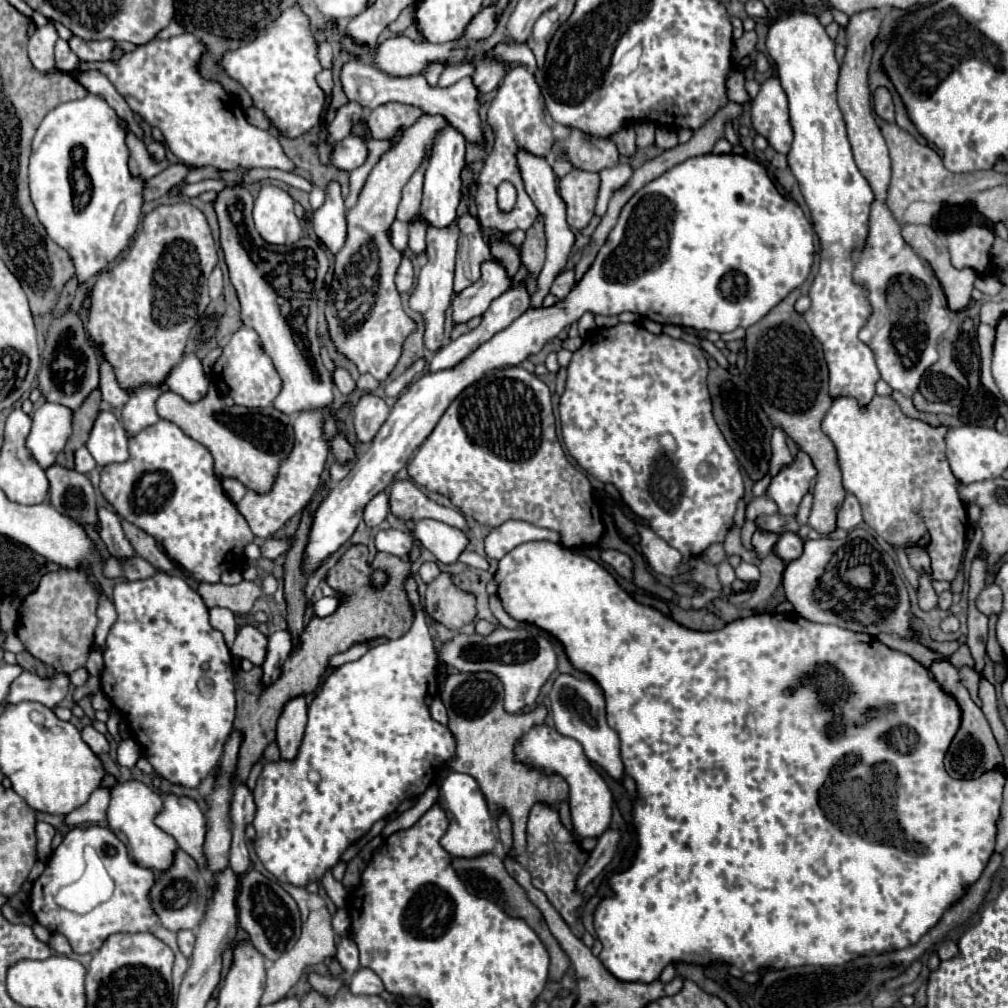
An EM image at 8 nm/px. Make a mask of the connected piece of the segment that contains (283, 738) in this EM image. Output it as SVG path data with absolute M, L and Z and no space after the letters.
M295 697L285 705L285 711L281 713L281 719L277 723L277 745L281 751L281 759L293 761L301 739L307 727L307 703L305 697Z

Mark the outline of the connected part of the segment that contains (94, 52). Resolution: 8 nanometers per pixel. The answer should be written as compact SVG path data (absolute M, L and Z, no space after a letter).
M71 37L69 39L71 51L81 59L81 61L107 61L111 59L115 49L123 51L133 51L133 43L115 43L115 41L85 41L81 37Z

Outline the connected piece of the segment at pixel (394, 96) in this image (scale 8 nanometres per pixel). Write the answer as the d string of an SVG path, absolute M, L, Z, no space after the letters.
M351 59L341 67L341 87L343 87L343 93L347 95L349 101L359 101L365 109L375 109L383 103L399 101L399 103L419 107L429 115L441 115L457 131L461 131L469 143L475 143L481 149L487 147L487 141L483 137L483 123L479 117L479 105L481 105L479 103L479 89L473 83L473 77L465 77L465 79L457 81L455 85L441 89L441 87L429 87L425 77L421 77L421 75L413 77L413 79L393 79L393 77L387 77L385 73L377 71L369 63L361 63L361 61Z

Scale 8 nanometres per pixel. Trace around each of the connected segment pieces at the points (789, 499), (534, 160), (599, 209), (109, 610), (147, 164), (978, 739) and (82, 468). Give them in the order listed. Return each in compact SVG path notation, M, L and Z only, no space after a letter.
M797 447L797 455L793 461L771 479L767 487L767 497L777 503L779 515L797 515L801 499L809 493L813 479L817 477L817 467L811 457Z
M519 149L517 151L517 167L521 171L521 177L523 177L523 183L525 183L525 189L531 197L531 201L535 203L535 207L539 209L539 213L545 217L545 235L547 235L547 259L545 259L545 265L539 273L539 291L531 297L531 305L533 307L539 307L543 303L543 297L549 293L549 287L555 279L555 275L565 267L567 263L567 257L569 257L569 251L575 243L575 237L565 221L565 203L563 199L559 197L557 193L557 181L555 181L555 175L551 171L551 165L545 157L539 157L539 155L533 155L529 153L527 149Z
M617 165L617 167L605 169L605 171L599 173L601 185L599 185L599 197L597 197L597 207L595 207L595 213L597 215L605 215L607 203L609 203L611 195L629 181L631 173L633 171L631 171L629 165Z
M101 595L101 599L99 599L97 617L99 617L99 625L97 625L97 635L95 635L95 647L97 647L97 651L105 653L107 633L113 627L113 623L117 621L117 611L115 611L113 603L105 595Z
M127 131L127 143L129 143L129 151L131 151L131 159L129 159L129 169L135 175L141 175L143 179L151 179L155 175L159 175L161 171L170 166L170 162L165 158L160 163L153 163L149 159L149 153L145 149L145 145L139 139L133 139L133 135L129 135Z
M939 659L939 661L933 661L931 663L929 671L941 683L941 687L945 691L949 691L957 699L957 703L959 703L959 707L963 711L961 727L959 727L959 731L957 731L957 735L955 735L955 739L953 739L949 751L947 751L947 757L945 757L945 769L947 769L947 773L951 777L955 777L955 779L975 779L977 775L981 775L981 773L985 773L985 771L989 771L993 767L1005 769L1003 767L1003 757L1001 757L1001 751L997 747L997 741L995 741L995 737L991 733L991 727L987 723L981 707L977 707L973 703L969 691L961 685L957 669L949 663L949 659Z
M81 447L77 453L75 453L75 469L79 471L79 473L89 473L91 469L95 469L95 459L93 459L93 455L89 453L89 449L87 447Z

